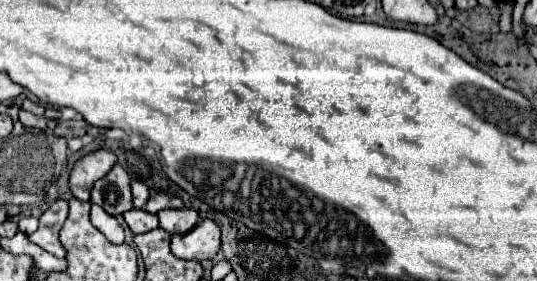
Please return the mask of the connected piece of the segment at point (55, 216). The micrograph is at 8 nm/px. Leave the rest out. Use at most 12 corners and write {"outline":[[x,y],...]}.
{"outline":[[58,198],[30,236],[34,244],[58,258],[66,257],[59,232],[68,202]]}

